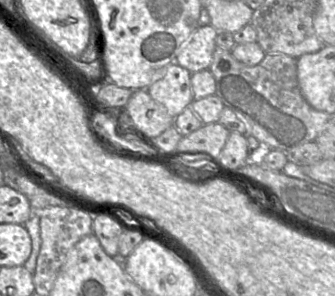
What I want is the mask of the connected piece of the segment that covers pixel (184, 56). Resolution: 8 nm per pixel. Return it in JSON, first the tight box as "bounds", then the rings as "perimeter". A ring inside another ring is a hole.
{"bounds":[175,25,217,73],"perimeter":[[[212,25],[200,26],[179,51],[175,62],[191,73],[209,69],[216,48],[217,33]]]}

